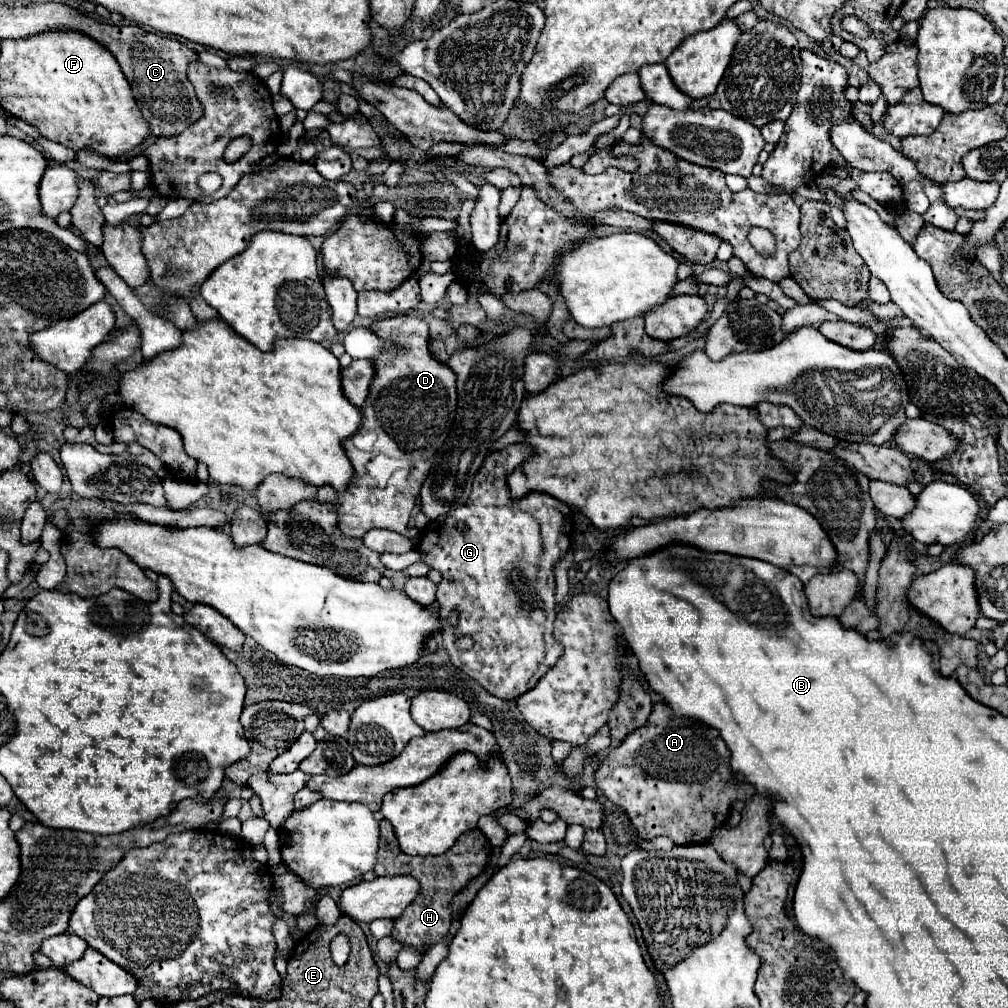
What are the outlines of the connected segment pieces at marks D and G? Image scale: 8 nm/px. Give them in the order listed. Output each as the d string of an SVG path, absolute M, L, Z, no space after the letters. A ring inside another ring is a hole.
M392 316L370 324L370 330L384 340L402 344L406 352L390 356L382 352L374 362L374 380L362 410L362 428L342 442L346 456L354 466L354 480L350 480L346 492L334 492L332 488L310 488L298 478L266 476L256 498L262 512L288 510L300 500L316 498L336 504L338 528L344 536L362 538L372 528L388 528L410 540L420 536L420 530L408 527L410 512L416 504L420 486L424 484L434 452L444 444L440 436L450 430L456 412L456 376L444 362L432 358L428 350L428 324L416 316ZM368 436L374 436L372 450L368 452Z
M512 444L506 450L494 452L486 456L482 468L478 470L472 486L472 494L462 508L450 510L444 518L444 524L438 530L438 542L432 530L424 530L420 538L418 550L424 554L424 562L442 574L442 582L438 584L436 602L442 620L450 616L450 612L458 612L458 624L442 628L442 642L450 654L450 660L456 668L474 678L482 688L486 688L492 696L502 700L516 700L560 660L562 644L554 640L552 624L556 620L556 598L554 598L554 574L552 566L564 558L570 548L574 534L574 512L560 500L534 492L522 500L508 498L506 476L532 456L532 450L526 444ZM458 522L466 524L466 532L456 528ZM470 636L474 640L472 650L458 650L456 638Z

